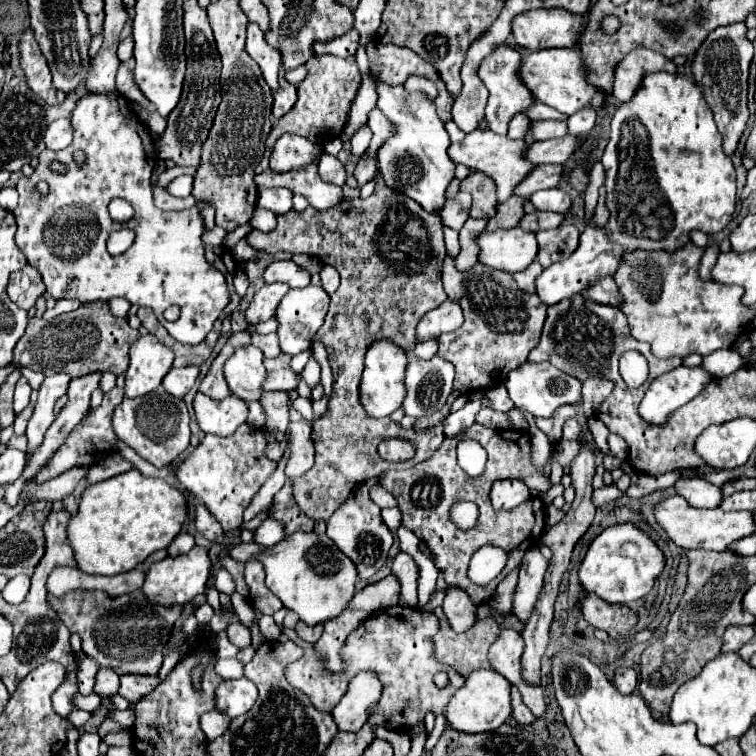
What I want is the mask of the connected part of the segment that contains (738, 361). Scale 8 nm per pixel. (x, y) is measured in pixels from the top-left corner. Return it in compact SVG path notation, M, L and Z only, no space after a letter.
M719 349L715 355L707 355L703 359L703 367L713 373L713 377L727 377L743 367L743 357L737 349Z

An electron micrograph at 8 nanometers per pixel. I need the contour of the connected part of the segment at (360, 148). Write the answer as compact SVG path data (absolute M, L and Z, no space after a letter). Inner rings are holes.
M363 125L355 135L353 135L353 139L351 139L351 151L357 155L357 157L361 157L365 151L367 151L367 147L369 147L369 141L371 141L371 129L369 129L369 125Z

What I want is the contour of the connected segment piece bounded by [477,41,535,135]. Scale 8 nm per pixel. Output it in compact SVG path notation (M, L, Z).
M503 41L501 45L497 45L493 55L489 55L489 57L485 57L485 61L481 61L481 65L477 69L479 79L485 83L485 87L489 91L485 121L487 121L487 127L497 135L507 135L507 123L511 121L511 117L515 113L523 113L535 101L531 91L517 79L519 63L521 63L521 55L515 49L509 49L509 41Z

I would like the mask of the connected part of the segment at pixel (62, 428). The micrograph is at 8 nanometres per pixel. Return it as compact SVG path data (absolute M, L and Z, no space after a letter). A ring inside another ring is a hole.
M89 373L89 375L85 375L85 377L77 377L77 379L73 379L73 381L69 383L69 391L67 391L69 401L67 401L67 405L61 409L61 413L57 415L55 423L53 423L53 425L49 427L49 431L45 433L45 441L41 443L41 447L37 447L37 449L33 451L33 455L27 459L27 463L25 463L25 469L23 469L21 477L5 489L5 503L7 503L7 505L11 505L11 507L13 507L13 505L17 505L17 495L21 493L23 483L25 483L27 479L35 477L35 475L37 475L37 471L41 471L41 467L43 467L43 465L45 465L45 463L53 457L53 453L61 447L61 443L65 441L65 437L71 433L71 429L73 429L79 421L83 421L83 419L85 419L85 415L87 415L87 411L89 411L89 399L91 399L91 393L97 389L99 379L101 379L101 373Z

